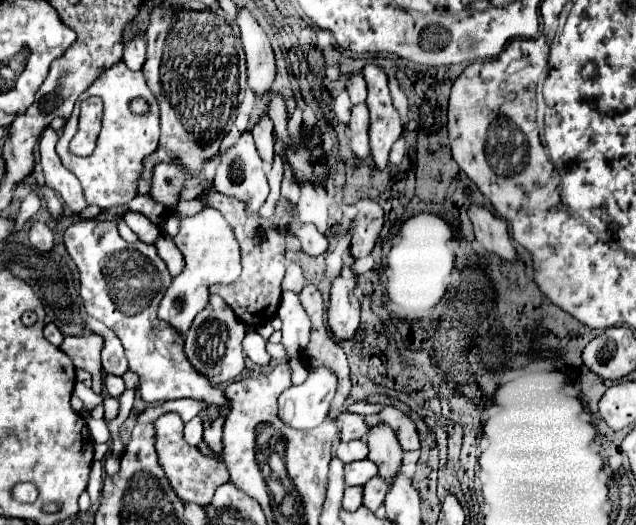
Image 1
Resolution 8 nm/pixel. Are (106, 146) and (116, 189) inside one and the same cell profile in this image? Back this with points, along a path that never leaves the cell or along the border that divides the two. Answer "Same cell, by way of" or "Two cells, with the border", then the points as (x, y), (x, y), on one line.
Same cell, by way of (112, 168)

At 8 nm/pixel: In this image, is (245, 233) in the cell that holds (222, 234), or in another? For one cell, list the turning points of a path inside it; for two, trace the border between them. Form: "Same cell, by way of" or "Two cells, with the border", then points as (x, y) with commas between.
Two cells, with the border (211, 295), (209, 289), (214, 284), (233, 284), (240, 277), (242, 271), (241, 250), (231, 224), (228, 224), (222, 213), (214, 208)

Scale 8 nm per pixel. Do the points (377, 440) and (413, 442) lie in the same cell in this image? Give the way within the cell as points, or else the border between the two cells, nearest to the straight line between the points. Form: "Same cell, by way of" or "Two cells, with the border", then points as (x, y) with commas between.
Two cells, with the border (369, 427), (378, 425), (380, 422), (390, 425), (390, 428), (395, 432), (395, 437), (398, 437), (399, 445), (402, 446), (405, 452)

